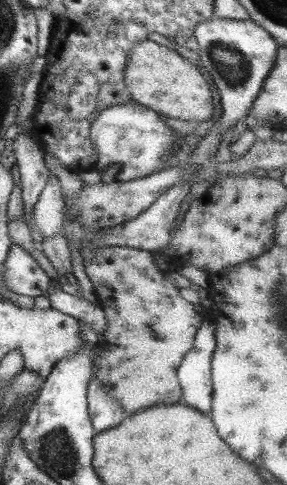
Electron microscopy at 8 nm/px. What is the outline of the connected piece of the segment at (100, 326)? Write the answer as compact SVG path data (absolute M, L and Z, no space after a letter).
M49 288L49 292L46 295L51 308L55 308L55 310L59 310L62 314L75 318L77 321L83 321L99 336L105 330L105 316L103 309L98 304L55 288Z

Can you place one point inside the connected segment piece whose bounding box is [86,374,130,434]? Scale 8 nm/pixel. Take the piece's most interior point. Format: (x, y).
(104, 411)

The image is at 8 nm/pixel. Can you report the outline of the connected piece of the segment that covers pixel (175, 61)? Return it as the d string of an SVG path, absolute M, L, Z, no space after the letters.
M149 40L133 45L127 55L124 85L129 98L153 112L177 120L205 122L213 116L213 96L209 84L203 79L203 72L173 50Z

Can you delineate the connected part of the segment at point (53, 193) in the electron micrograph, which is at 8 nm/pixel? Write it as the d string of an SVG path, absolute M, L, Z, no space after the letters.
M49 174L43 190L31 207L27 225L33 232L39 232L42 238L51 238L63 232L64 201L59 191L59 181Z

